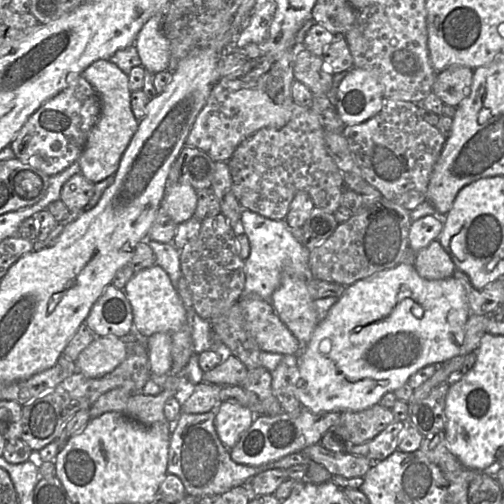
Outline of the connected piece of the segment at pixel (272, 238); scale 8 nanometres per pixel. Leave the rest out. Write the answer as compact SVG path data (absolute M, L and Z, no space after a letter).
M242 210L239 230L248 237L250 243L249 256L244 260L244 295L257 296L270 302L285 270L293 270L294 274L305 276L308 280L312 278L309 267L310 250L296 238L285 219L273 220L249 210Z

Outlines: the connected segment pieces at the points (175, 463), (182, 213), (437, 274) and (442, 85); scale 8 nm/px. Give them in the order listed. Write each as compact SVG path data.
M181 413L171 432L168 451L167 473L176 475L182 481L185 491L193 496L218 496L233 487L243 485L253 476L270 469L287 469L297 465L308 465L313 461L303 453L290 454L263 466L247 466L232 460L229 450L222 444L215 428L215 414Z
M173 183L166 189L161 208L176 224L180 224L194 216L197 201L197 190L191 185Z
M438 239L417 252L414 268L421 277L427 280L453 277L454 271L457 269Z
M459 65L449 66L437 73L432 92L446 105L457 107L471 90L473 70Z

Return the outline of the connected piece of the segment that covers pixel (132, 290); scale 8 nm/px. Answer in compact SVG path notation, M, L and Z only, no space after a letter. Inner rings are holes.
M158 265L135 273L127 282L123 291L133 311L133 326L144 337L159 332L177 332L187 321L187 313L182 299L174 287L169 275Z

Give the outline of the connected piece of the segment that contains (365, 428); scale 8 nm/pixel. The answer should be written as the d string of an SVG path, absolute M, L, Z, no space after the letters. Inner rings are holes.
M376 404L363 411L342 412L331 430L346 445L358 445L372 440L394 422L392 410Z

